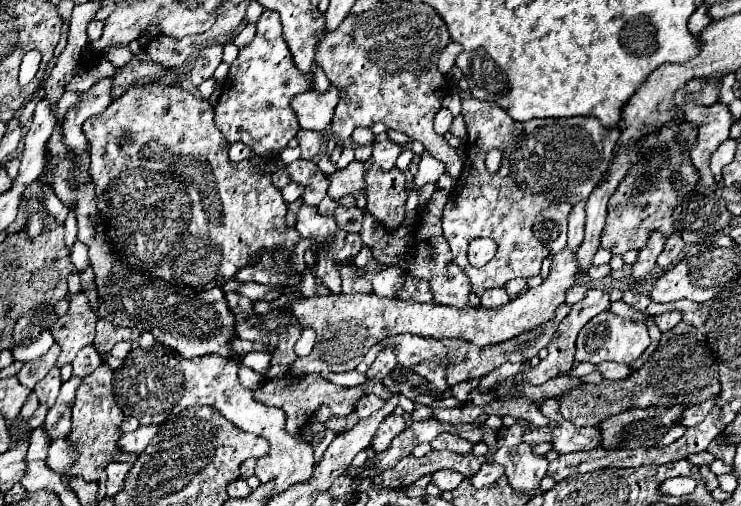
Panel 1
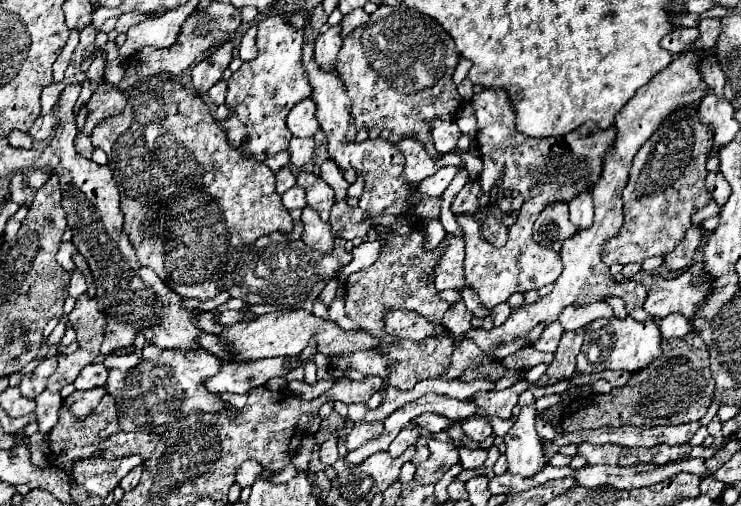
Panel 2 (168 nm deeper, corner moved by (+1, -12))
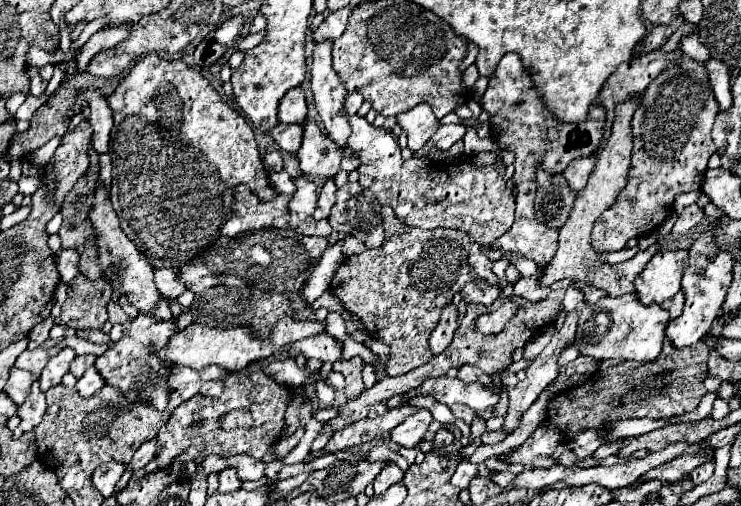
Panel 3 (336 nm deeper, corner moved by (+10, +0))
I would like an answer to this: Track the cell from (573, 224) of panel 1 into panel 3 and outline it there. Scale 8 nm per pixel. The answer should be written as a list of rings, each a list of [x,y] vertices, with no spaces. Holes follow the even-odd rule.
[[[592,156],[578,158],[578,160],[568,164],[568,168],[564,170],[564,176],[566,176],[566,182],[568,182],[568,186],[574,194],[578,194],[586,186],[592,168],[594,168],[594,158]]]

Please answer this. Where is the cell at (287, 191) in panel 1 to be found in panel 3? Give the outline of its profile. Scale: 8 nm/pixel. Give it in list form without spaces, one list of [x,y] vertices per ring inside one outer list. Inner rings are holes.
[[[272,172],[270,174],[270,184],[280,192],[280,194],[290,194],[294,192],[294,178],[288,172]]]

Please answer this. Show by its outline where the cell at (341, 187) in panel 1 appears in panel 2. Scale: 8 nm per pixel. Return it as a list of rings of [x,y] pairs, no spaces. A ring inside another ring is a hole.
[[[333,158],[325,160],[321,164],[321,178],[335,190],[335,200],[343,200],[347,196],[347,188],[349,188],[349,182],[343,178],[343,170],[335,164]]]

